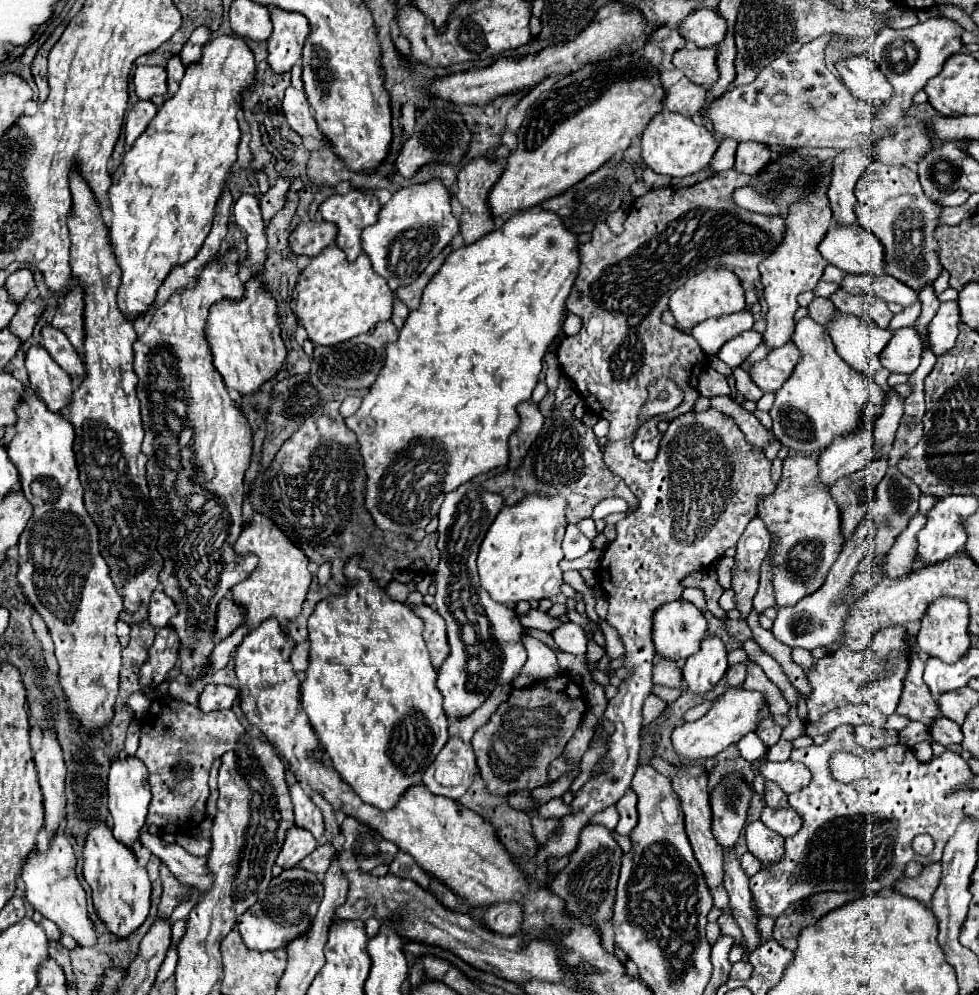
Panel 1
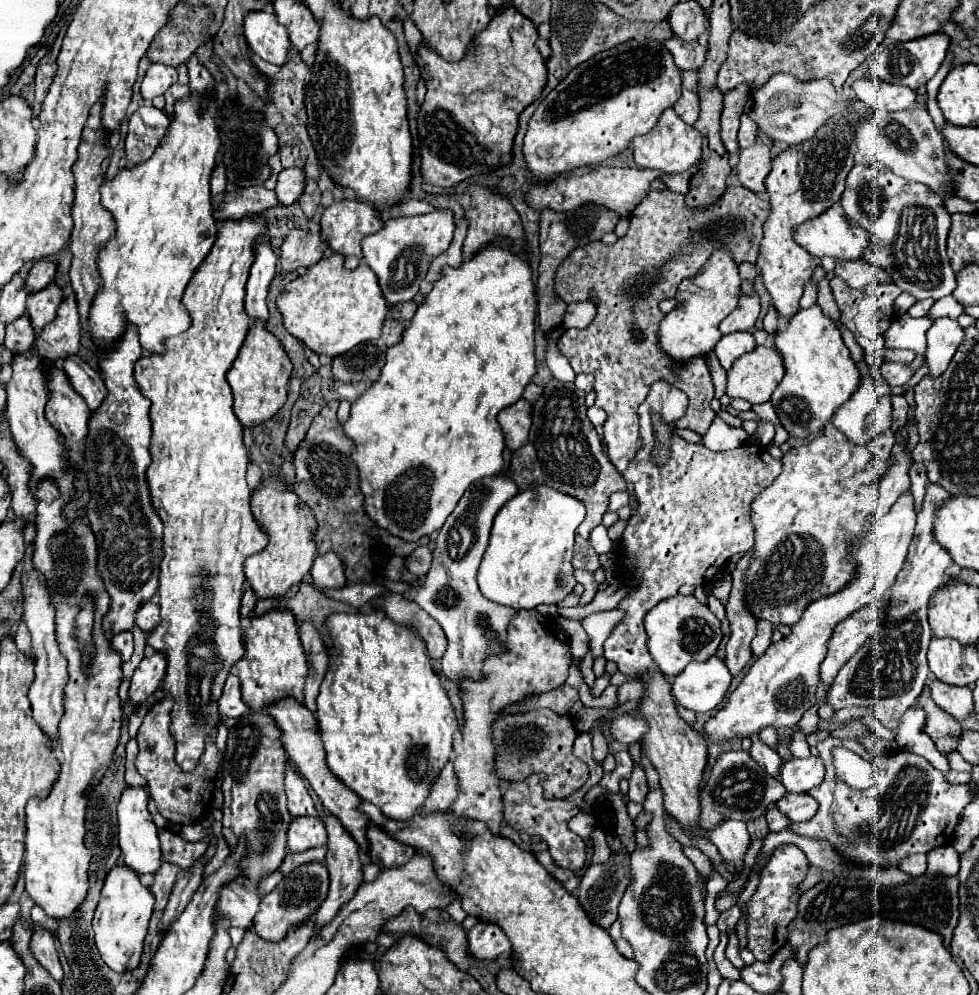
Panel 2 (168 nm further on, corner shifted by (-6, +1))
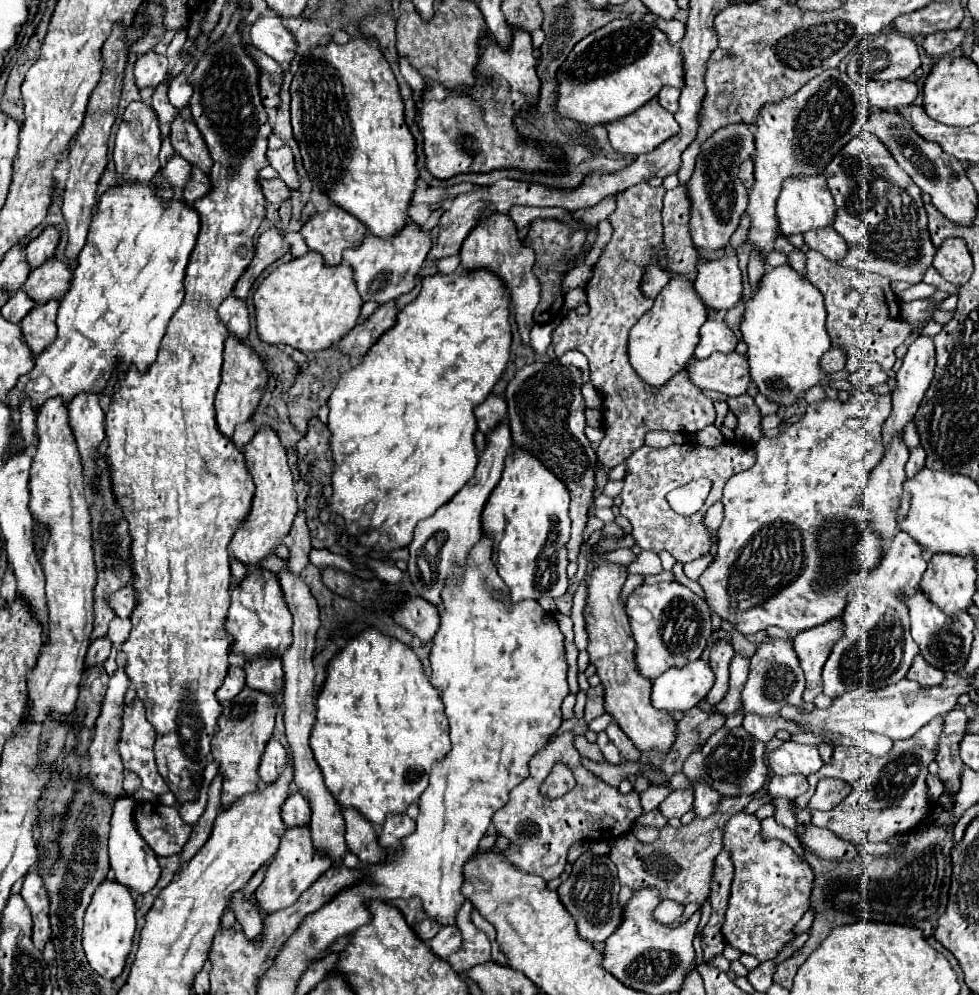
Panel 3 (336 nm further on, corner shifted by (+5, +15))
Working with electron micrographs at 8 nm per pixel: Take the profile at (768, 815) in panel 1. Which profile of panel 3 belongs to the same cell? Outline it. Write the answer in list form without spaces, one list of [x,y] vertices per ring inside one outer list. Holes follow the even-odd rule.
[[[775,775],[769,785],[767,785],[767,793],[775,799],[775,797],[787,797],[787,799],[797,799],[799,795],[803,795],[807,791],[807,777],[803,775]]]

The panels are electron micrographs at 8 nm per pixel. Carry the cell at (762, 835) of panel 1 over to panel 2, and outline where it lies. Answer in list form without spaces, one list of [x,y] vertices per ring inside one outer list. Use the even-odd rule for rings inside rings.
[[[782,845],[782,847],[774,849],[770,863],[760,871],[760,883],[758,883],[754,895],[750,897],[750,901],[746,903],[748,949],[758,961],[768,963],[774,957],[774,953],[780,947],[784,947],[786,937],[788,937],[788,925],[796,917],[796,903],[802,895],[800,883],[804,881],[808,867],[810,867],[810,863],[798,847]]]

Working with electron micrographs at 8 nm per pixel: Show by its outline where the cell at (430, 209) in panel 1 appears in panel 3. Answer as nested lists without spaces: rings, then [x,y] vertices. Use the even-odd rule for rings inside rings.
[[[409,221],[399,233],[385,239],[365,233],[361,245],[343,251],[343,261],[347,261],[353,267],[355,283],[363,301],[373,299],[379,303],[387,303],[403,293],[409,293],[415,287],[413,277],[421,269],[431,245],[433,245],[433,237],[427,235],[417,223]]]

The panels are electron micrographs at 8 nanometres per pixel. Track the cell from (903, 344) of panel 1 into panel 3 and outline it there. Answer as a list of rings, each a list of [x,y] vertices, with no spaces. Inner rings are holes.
[[[865,363],[863,369],[855,371],[849,381],[855,385],[855,389],[859,391],[867,391],[867,389],[873,389],[877,385],[883,385],[887,381],[887,373],[881,369],[881,365],[877,363]]]

